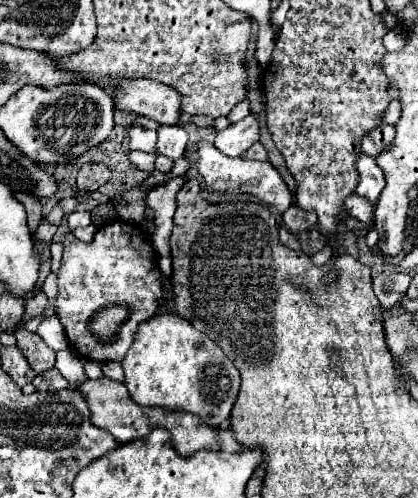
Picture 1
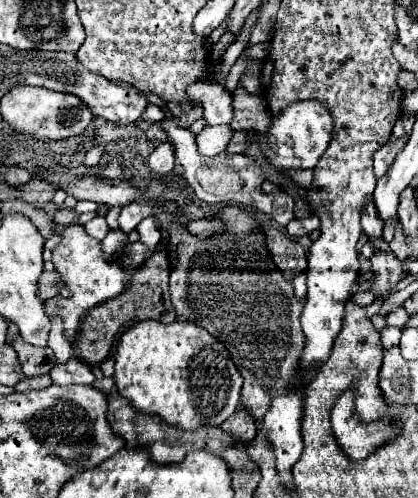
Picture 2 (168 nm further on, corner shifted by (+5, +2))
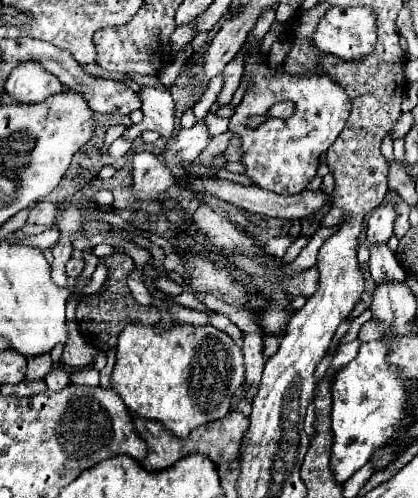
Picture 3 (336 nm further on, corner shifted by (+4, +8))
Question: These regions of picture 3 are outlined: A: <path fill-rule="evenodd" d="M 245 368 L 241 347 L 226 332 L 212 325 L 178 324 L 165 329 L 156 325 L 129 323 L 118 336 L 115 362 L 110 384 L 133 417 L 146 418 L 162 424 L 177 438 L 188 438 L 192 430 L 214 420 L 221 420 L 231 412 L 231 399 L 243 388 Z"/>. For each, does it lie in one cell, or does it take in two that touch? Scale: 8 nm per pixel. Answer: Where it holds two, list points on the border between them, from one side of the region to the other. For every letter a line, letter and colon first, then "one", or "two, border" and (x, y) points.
A: one

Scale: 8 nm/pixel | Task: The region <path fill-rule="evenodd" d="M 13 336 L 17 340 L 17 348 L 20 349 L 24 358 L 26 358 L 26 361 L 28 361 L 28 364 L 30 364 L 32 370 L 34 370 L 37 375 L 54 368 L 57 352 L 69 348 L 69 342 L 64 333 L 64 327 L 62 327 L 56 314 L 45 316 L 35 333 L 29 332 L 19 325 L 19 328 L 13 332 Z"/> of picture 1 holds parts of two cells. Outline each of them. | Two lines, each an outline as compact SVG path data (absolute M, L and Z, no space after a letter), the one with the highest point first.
M56 314L45 316L35 333L38 334L39 338L44 340L44 343L49 348L55 350L55 352L69 348L69 342L64 333L64 327L62 327Z
M19 325L13 336L17 340L17 348L37 375L55 367L57 352L49 348L38 334L29 332Z

